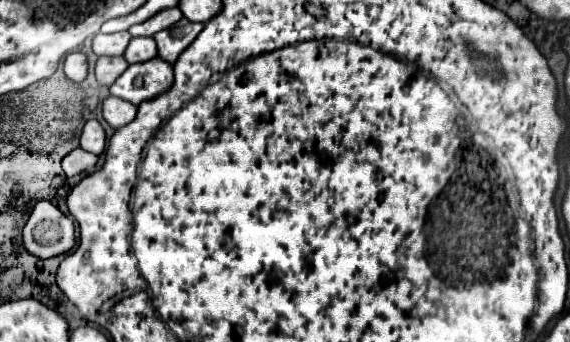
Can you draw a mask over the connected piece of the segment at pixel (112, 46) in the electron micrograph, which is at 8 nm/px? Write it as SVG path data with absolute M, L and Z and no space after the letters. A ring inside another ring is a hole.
M121 31L121 33L113 33L113 35L99 33L93 39L93 51L97 55L123 55L129 41L131 41L129 31Z

